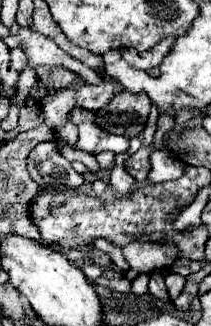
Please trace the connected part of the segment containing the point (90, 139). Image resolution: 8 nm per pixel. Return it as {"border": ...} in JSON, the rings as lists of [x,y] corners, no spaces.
{"border":[[[75,108],[73,110],[73,124],[77,124],[79,128],[79,140],[75,144],[75,148],[89,152],[89,154],[99,154],[99,152],[127,152],[129,148],[129,140],[125,136],[115,136],[111,132],[101,130],[95,122],[95,112],[91,110],[83,110],[83,108]]]}

